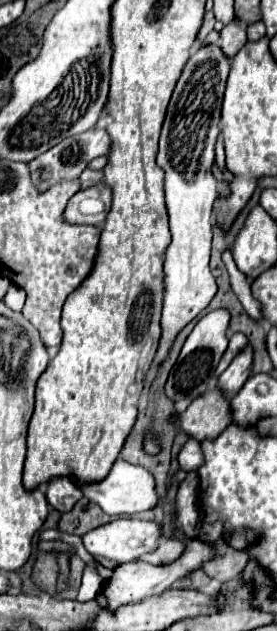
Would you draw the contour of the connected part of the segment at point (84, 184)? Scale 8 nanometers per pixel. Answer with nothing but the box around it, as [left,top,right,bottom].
[80,169,102,189]

